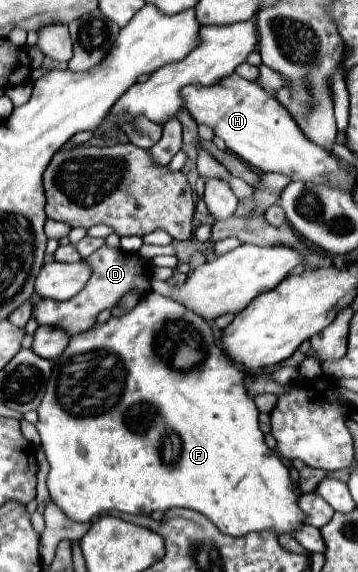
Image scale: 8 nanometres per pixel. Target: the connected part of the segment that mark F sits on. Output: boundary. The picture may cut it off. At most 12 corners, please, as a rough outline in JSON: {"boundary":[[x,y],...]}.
{"boundary":[[148,292],[36,422],[74,522],[306,524],[210,324]]}

